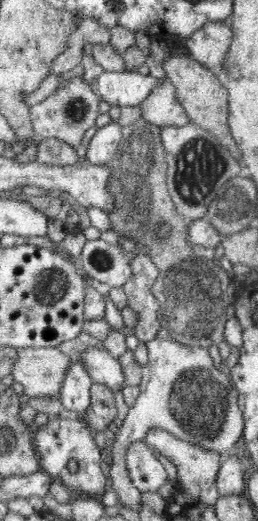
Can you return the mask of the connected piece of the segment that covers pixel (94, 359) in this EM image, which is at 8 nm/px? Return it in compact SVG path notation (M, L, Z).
M91 346L79 356L93 382L106 385L115 394L125 386L125 376L118 359L105 348Z

